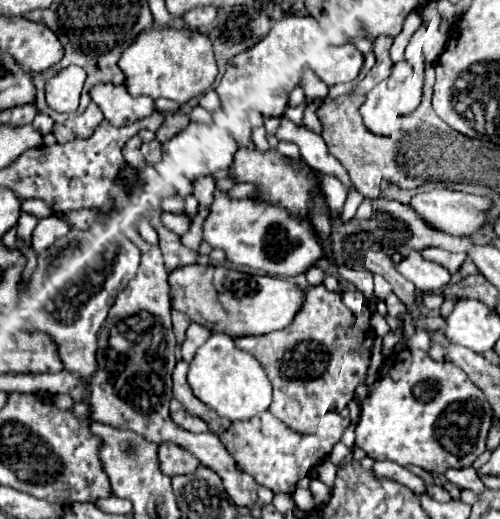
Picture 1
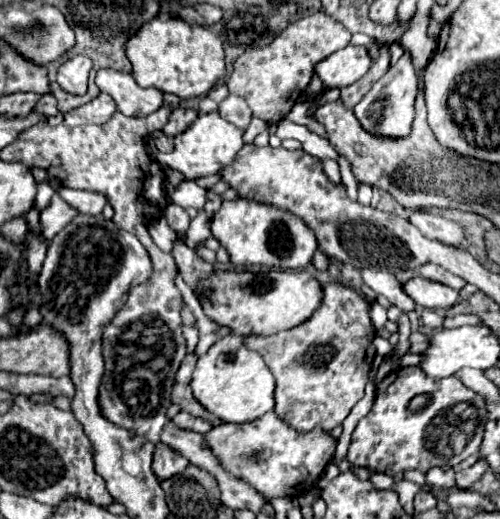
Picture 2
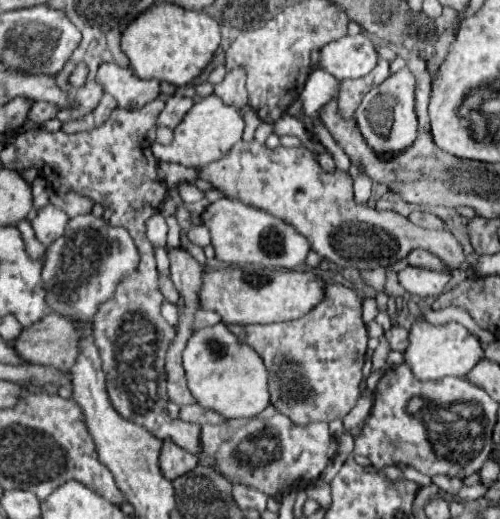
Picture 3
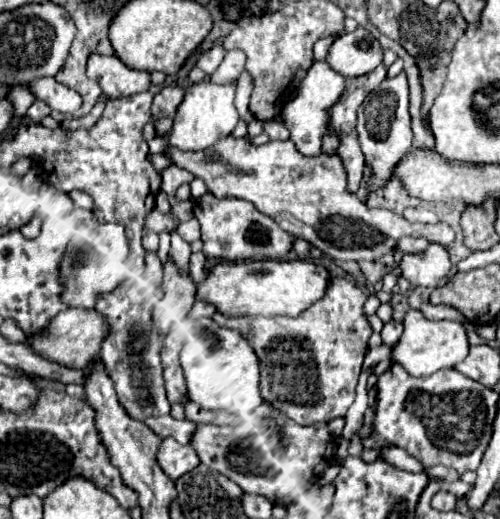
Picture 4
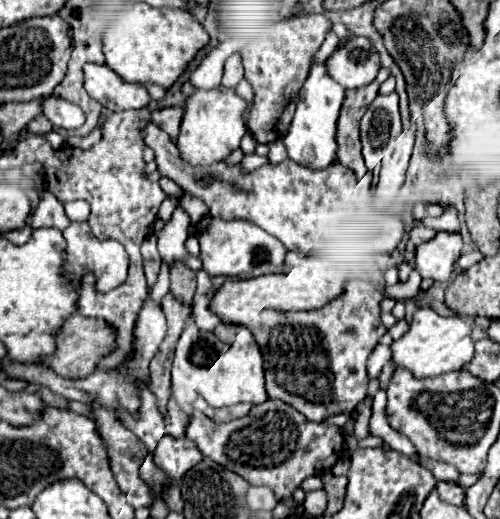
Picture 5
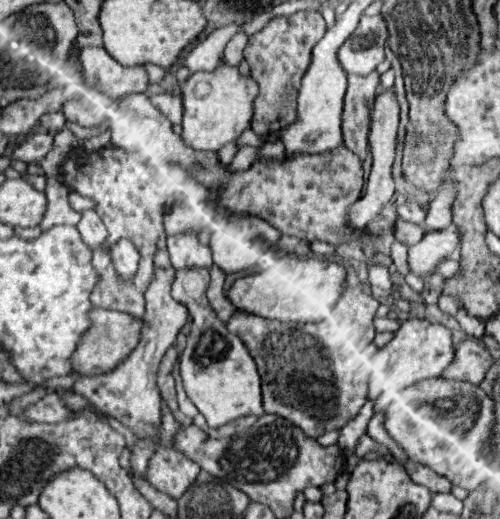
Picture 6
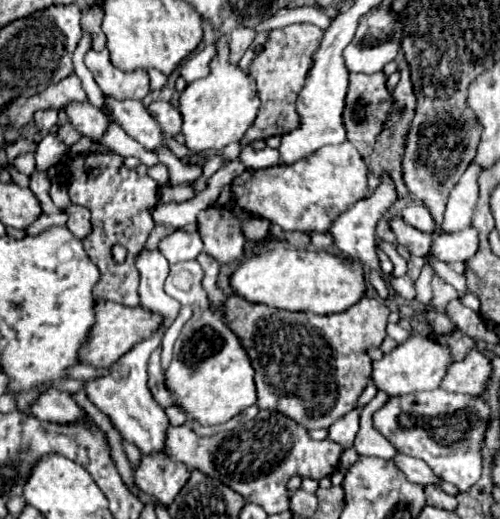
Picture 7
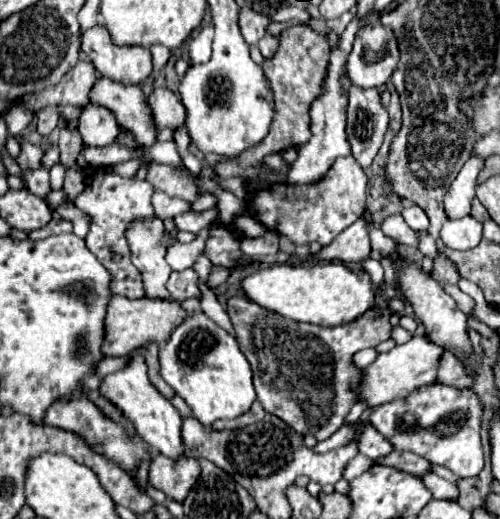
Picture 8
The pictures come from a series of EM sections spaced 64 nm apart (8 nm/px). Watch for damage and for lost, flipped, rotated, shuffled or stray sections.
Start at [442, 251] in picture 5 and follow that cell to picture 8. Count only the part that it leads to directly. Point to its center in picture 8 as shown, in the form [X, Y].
[457, 235]

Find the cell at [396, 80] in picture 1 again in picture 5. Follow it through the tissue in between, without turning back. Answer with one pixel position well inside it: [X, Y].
[382, 126]

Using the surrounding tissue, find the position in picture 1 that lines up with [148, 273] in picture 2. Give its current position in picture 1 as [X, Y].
[138, 270]

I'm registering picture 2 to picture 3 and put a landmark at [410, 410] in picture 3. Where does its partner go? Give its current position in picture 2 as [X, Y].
[411, 408]

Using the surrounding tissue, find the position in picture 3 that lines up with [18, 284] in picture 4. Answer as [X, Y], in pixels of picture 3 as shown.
[13, 284]

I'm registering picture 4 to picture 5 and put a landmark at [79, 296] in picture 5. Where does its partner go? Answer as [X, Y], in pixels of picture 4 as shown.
[89, 288]

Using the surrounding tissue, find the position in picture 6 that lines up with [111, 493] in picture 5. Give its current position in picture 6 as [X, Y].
[122, 488]

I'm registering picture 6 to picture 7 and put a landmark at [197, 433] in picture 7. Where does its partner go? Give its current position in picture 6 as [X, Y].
[205, 433]

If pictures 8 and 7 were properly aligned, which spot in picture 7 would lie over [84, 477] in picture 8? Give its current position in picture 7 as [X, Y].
[76, 475]

